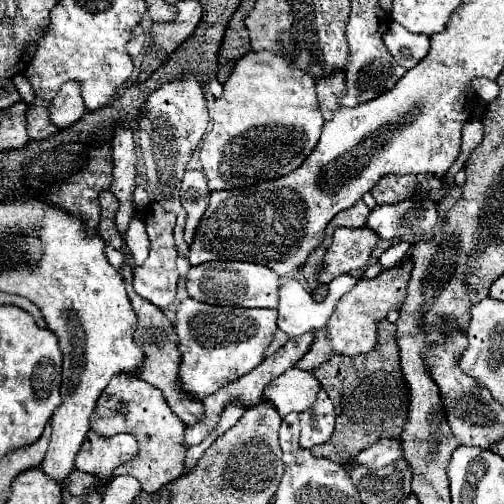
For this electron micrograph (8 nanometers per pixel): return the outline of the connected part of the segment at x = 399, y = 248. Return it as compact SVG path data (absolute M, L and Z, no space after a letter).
M399 242L399 244L391 246L389 250L385 250L385 252L383 252L383 256L379 258L381 268L383 268L383 270L387 270L387 268L393 268L395 264L399 264L399 262L407 256L409 246L411 246L409 242Z

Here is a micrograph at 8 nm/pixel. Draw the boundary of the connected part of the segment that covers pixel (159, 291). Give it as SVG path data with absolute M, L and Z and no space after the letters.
M157 203L151 204L149 209L144 222L146 232L149 234L149 240L151 240L151 250L149 250L149 258L145 260L145 264L137 266L133 270L133 288L139 292L139 296L143 296L145 300L153 302L157 308L165 310L175 300L177 280L179 280L179 274L175 270L177 248L175 248L175 240L173 240L175 216L171 212L165 212L161 205Z

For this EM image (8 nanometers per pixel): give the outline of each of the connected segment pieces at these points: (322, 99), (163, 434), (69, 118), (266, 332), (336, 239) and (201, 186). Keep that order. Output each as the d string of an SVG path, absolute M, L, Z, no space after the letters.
M335 74L325 80L317 80L317 98L323 118L329 122L335 116L335 110L341 108L341 98L345 96L343 74Z
M115 374L111 378L93 410L91 430L101 436L115 436L119 432L127 432L137 438L137 456L129 464L121 464L113 476L135 476L145 492L157 492L167 482L179 478L185 468L185 424L169 408L161 390L143 382L141 378L129 378L125 374Z
M71 80L61 86L51 102L51 122L57 128L67 128L75 124L85 114L85 102L81 96L81 84Z
M187 298L177 308L175 332L183 354L179 384L181 388L187 388L193 398L201 400L203 396L229 384L229 380L237 380L263 362L265 350L277 332L277 310L211 306Z
M367 226L355 230L337 228L333 234L333 244L327 248L327 254L323 258L323 270L319 272L319 280L323 284L329 284L341 274L367 266L377 242L379 236Z
M187 170L181 180L181 204L187 210L187 224L185 224L185 242L191 244L195 230L209 206L209 188L205 172L201 170Z

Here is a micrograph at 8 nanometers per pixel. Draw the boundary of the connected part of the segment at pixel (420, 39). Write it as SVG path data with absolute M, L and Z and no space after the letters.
M391 22L383 40L395 62L407 70L417 66L419 60L423 60L423 56L429 52L429 36L413 34L407 28L401 28L397 22Z

